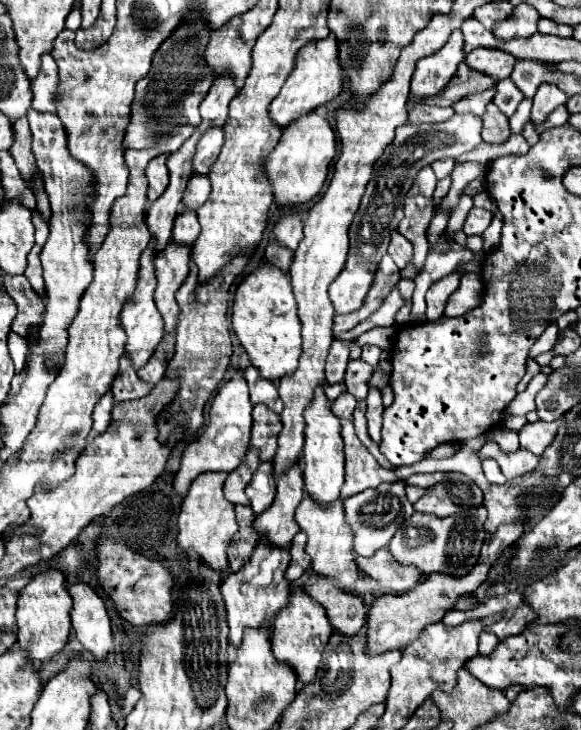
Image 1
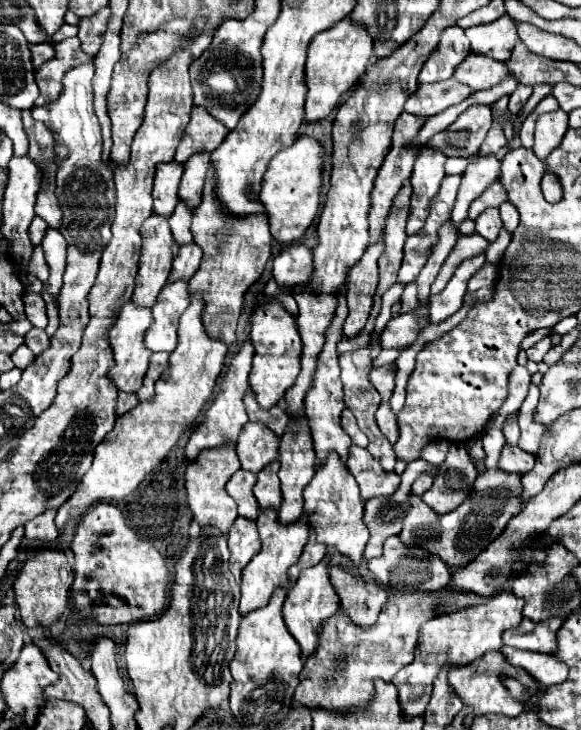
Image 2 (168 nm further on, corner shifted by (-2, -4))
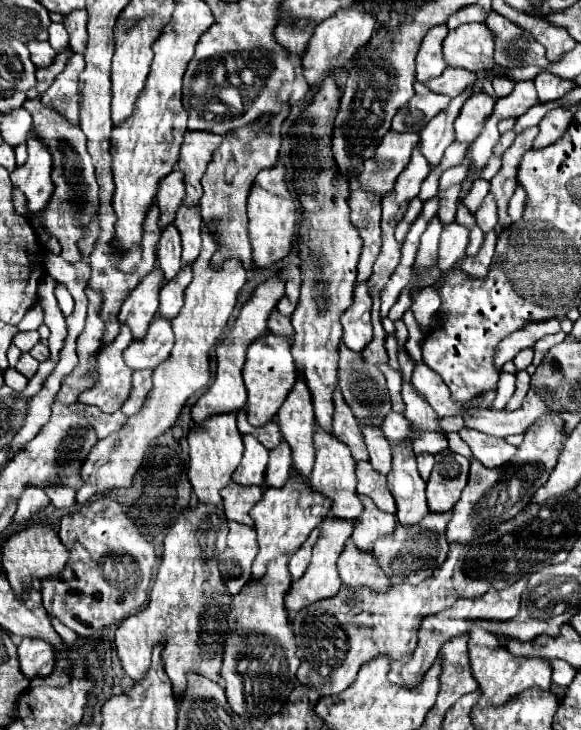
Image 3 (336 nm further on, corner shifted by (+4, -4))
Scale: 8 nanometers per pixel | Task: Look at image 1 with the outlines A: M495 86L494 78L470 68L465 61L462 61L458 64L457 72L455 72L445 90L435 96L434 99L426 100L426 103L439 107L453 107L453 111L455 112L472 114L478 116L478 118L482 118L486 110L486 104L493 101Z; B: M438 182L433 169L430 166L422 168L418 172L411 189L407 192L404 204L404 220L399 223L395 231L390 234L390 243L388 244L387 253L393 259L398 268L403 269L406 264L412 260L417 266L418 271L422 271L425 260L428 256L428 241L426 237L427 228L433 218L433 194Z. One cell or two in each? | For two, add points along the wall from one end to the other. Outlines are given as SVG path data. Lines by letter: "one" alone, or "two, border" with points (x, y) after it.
A: two, border (493, 88), (490, 87), (486, 90), (473, 92), (458, 99), (451, 106)
B: two, border (396, 230), (410, 242), (413, 248), (412, 259)

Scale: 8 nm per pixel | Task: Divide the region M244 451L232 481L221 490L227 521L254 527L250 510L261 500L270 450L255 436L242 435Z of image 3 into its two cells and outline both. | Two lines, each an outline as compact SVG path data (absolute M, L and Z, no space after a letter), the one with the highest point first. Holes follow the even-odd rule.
M242 435L244 451L239 467L232 474L232 481L244 485L264 487L266 466L270 450L260 444L255 436Z
M234 481L224 486L220 494L224 501L224 516L227 521L254 527L250 510L261 500L263 491L264 487L256 485L244 487Z

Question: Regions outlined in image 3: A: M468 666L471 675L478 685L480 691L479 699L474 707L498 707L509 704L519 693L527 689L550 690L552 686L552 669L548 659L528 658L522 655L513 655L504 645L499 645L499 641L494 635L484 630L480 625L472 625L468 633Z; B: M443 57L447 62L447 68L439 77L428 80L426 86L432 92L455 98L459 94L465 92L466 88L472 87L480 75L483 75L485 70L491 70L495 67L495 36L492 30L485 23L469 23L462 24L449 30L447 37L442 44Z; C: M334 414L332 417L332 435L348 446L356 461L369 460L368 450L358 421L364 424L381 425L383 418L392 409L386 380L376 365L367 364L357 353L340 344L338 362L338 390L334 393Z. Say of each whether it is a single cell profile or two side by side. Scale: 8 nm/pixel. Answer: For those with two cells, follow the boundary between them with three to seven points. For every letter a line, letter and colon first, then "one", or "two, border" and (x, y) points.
A: one
B: two, border (448, 65), (465, 67), (479, 75)
C: two, border (338, 389), (347, 405), (357, 421)

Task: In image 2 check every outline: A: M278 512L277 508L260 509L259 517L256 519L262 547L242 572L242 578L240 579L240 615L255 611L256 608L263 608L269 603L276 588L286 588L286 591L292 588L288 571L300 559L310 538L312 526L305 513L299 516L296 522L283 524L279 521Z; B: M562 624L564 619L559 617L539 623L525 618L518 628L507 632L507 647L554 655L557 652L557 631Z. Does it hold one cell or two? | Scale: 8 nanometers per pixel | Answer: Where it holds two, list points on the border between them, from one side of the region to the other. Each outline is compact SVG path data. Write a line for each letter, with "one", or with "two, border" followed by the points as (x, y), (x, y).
A: one
B: one

